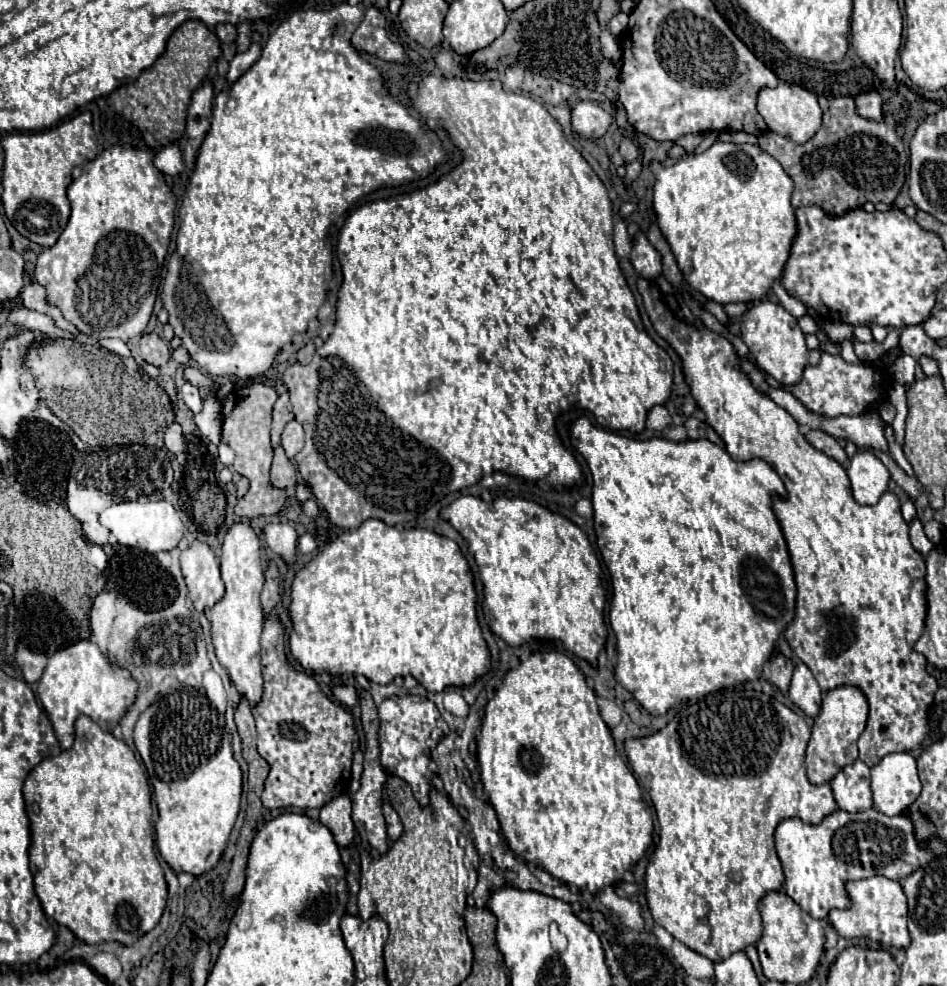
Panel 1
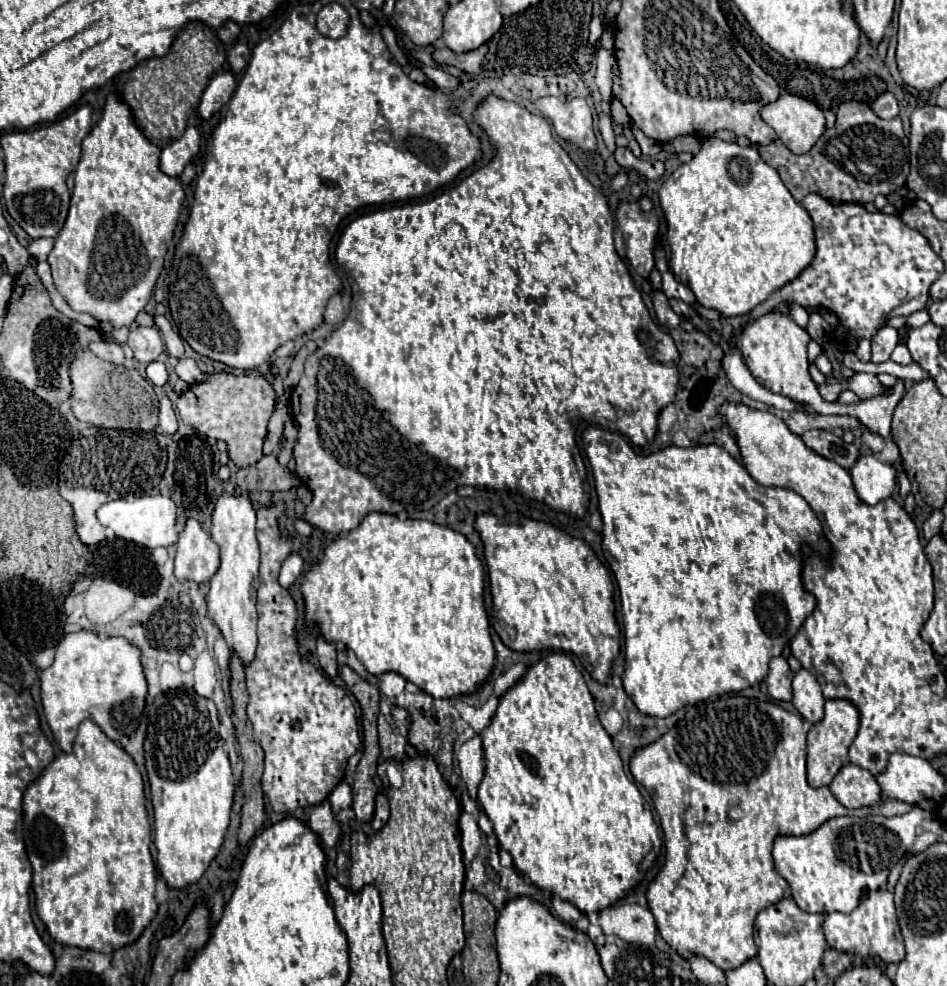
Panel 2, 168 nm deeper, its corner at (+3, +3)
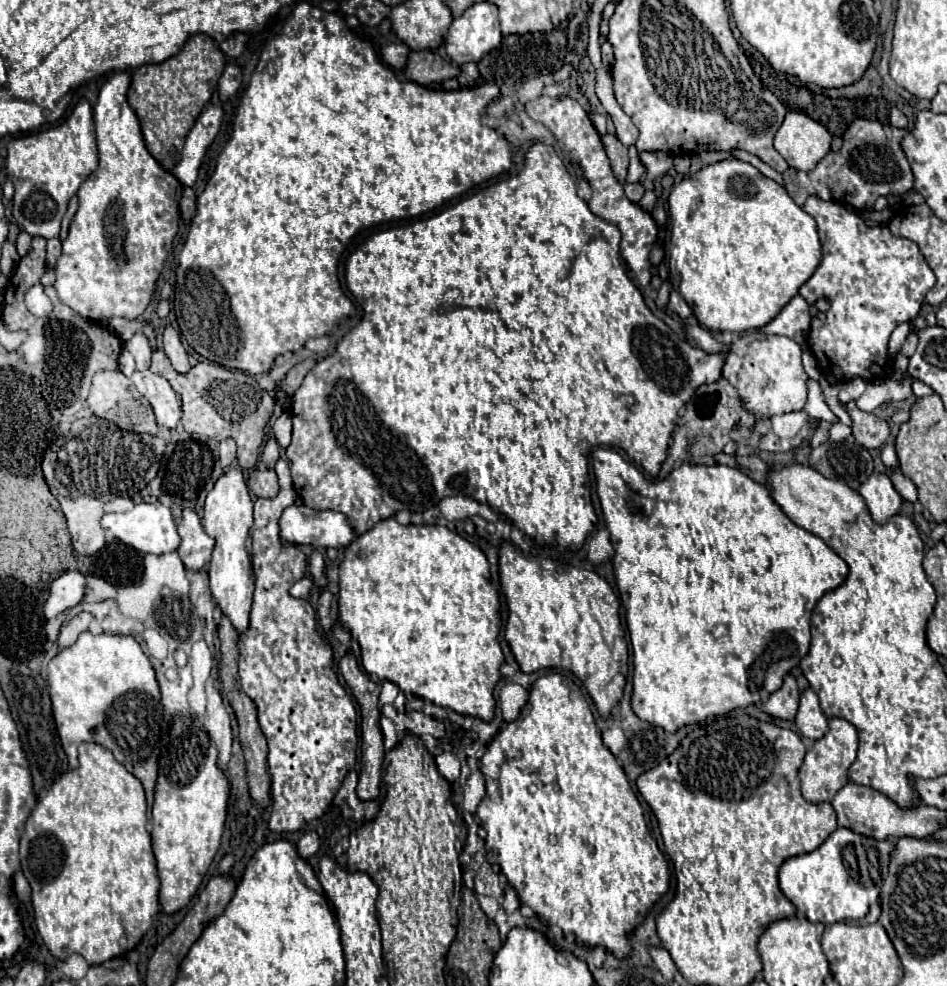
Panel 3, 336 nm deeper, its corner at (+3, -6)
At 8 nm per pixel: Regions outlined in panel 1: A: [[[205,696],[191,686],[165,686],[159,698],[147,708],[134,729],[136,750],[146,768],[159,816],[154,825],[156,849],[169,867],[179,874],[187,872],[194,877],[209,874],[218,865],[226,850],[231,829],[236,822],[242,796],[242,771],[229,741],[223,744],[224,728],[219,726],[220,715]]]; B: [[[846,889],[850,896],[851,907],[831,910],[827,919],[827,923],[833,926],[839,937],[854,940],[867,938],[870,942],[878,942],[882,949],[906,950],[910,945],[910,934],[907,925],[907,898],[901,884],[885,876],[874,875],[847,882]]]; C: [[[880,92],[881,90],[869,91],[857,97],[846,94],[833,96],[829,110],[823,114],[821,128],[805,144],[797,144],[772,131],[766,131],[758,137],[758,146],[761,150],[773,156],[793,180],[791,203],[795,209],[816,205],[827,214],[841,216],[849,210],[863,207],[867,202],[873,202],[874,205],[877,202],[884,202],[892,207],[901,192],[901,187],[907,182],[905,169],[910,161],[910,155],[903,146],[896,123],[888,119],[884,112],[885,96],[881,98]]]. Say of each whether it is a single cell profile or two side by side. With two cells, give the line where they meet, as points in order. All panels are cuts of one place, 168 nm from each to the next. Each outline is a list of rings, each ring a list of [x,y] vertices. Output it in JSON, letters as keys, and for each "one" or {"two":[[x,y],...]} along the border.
{"A":"one","B":"one","C":{"two":[[854,97],[856,111],[862,117],[877,121],[888,119]]}}

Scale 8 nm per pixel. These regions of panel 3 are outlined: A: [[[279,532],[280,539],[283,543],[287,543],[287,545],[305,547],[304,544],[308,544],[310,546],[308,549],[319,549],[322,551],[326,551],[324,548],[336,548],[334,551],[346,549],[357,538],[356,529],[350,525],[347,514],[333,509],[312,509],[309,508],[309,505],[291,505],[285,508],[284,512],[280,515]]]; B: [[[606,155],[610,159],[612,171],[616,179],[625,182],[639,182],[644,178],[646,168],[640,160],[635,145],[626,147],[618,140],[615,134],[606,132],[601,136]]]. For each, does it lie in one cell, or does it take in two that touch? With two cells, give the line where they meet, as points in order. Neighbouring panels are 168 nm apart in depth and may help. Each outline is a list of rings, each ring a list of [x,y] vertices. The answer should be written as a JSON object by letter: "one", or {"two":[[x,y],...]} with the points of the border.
{"A":"one","B":{"two":[[629,147],[628,164],[625,181]]}}

